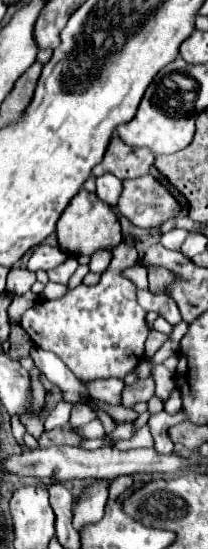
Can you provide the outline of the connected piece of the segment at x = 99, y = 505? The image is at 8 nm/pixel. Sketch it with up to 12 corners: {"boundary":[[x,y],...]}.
{"boundary":[[107,480],[87,486],[75,506],[73,528],[103,518]]}

